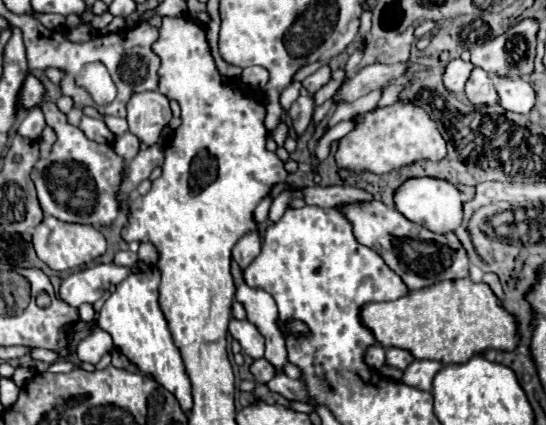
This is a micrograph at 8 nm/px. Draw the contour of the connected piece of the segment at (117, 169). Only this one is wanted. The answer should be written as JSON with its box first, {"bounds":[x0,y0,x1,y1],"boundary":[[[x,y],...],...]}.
{"bounds":[30,102,126,226],"boundary":[[[44,102],[42,112],[46,116],[46,124],[58,134],[50,156],[38,160],[30,172],[42,212],[62,222],[110,226],[122,212],[116,194],[126,170],[124,158],[118,156],[110,144],[88,140],[76,126],[70,126],[66,122],[66,116],[56,108],[54,102]]]}

